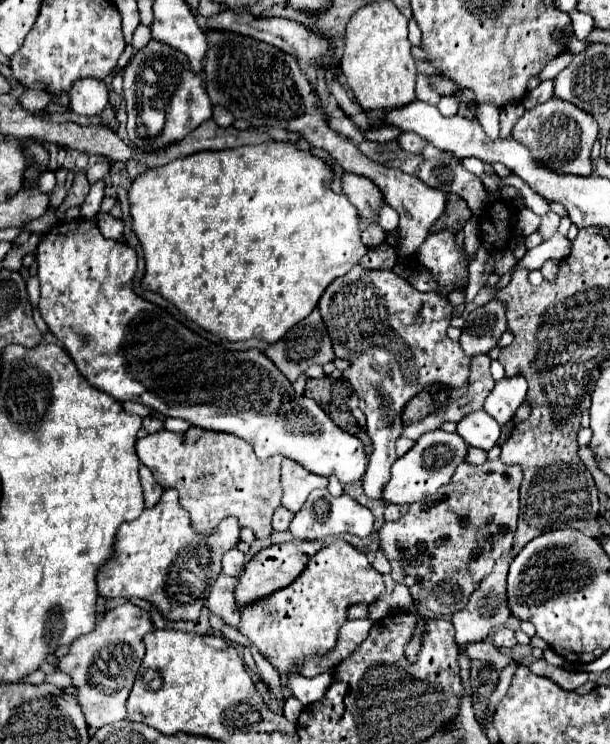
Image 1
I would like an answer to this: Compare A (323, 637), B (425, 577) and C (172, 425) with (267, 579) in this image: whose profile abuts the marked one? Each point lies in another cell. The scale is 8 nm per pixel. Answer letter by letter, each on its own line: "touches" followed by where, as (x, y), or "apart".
A: touches (287, 585)
B: apart
C: apart

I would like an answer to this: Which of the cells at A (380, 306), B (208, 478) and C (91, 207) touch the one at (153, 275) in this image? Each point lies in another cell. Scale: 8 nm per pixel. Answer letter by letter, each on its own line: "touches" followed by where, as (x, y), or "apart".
A: touches (333, 281)
B: apart
C: apart

